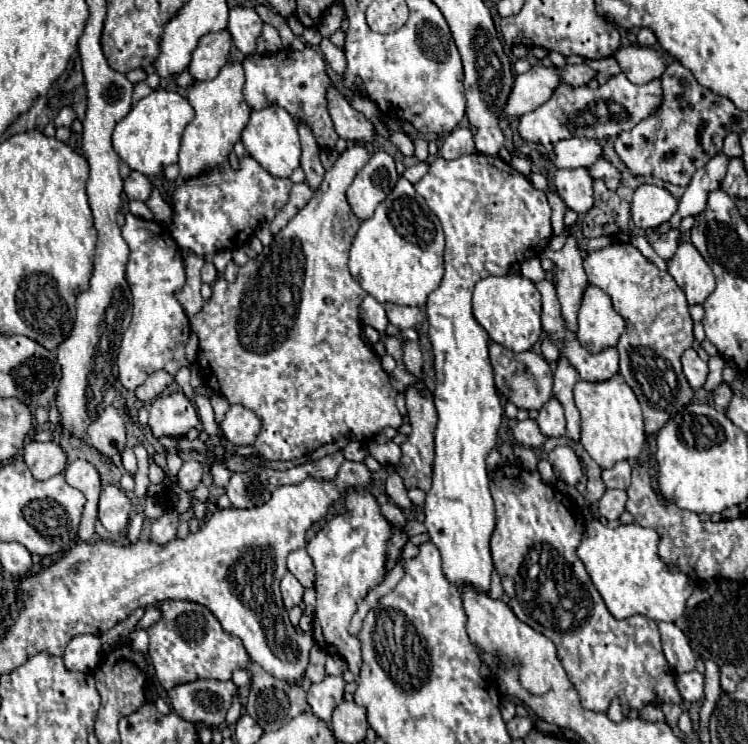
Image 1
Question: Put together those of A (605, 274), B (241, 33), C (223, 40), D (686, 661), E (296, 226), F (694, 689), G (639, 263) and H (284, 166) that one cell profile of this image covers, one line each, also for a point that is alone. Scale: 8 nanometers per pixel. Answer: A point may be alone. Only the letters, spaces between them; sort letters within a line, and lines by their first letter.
A G
B
C
D
E
F
H

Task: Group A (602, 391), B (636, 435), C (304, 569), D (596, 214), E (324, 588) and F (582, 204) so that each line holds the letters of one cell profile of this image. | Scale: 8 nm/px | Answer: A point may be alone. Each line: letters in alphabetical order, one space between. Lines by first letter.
A B
C
D
E
F

